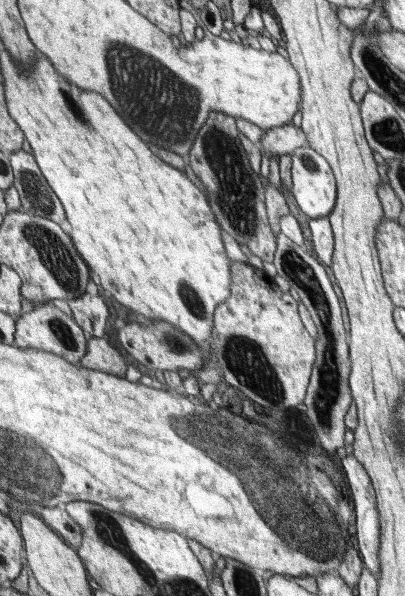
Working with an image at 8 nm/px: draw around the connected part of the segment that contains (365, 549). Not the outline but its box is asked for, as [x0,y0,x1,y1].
[343,454,382,576]

